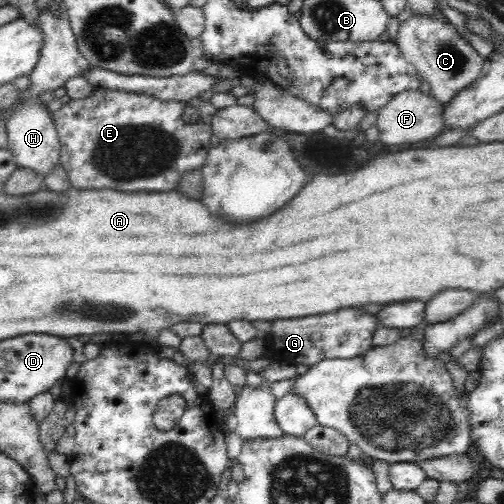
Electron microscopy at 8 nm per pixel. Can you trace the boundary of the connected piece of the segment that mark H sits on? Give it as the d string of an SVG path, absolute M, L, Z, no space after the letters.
M38 97L28 99L18 112L12 113L5 128L6 150L12 154L17 168L26 168L41 178L46 178L56 165L61 164L60 144L51 113L38 103Z

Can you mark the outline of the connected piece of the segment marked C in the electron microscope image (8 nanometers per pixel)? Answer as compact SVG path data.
M441 12L412 14L400 22L394 43L402 51L404 58L417 68L421 78L430 84L431 94L442 104L450 102L462 88L472 84L480 76L483 67L484 59L456 32L456 26Z

